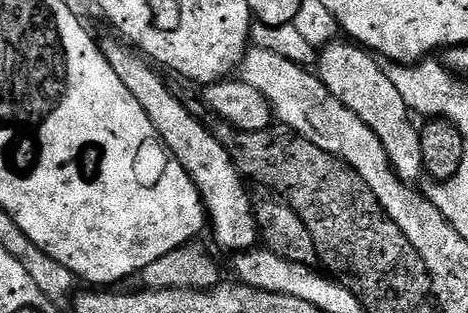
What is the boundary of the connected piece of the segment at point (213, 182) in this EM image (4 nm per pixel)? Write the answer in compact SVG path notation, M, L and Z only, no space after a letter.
M121 39L102 40L100 47L104 58L116 70L116 78L128 86L132 98L144 106L144 114L160 134L166 149L184 166L188 178L202 195L202 203L208 217L209 231L214 231L214 240L230 254L237 254L253 249L259 243L260 229L254 220L254 206L251 193L246 193L244 177L234 165L234 159L228 154L209 127L205 128L199 117L191 114L189 107L174 94L173 90L153 72L155 69L141 55Z

